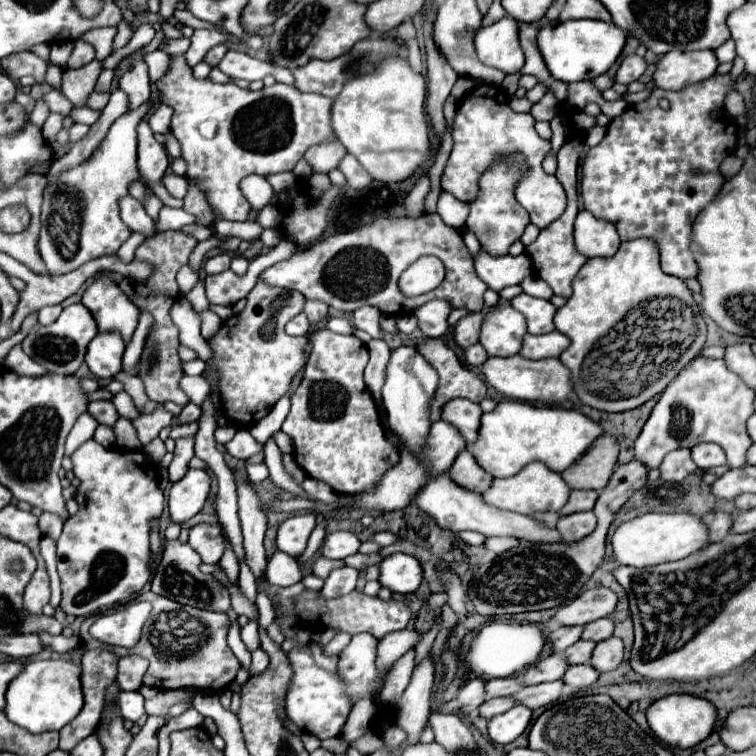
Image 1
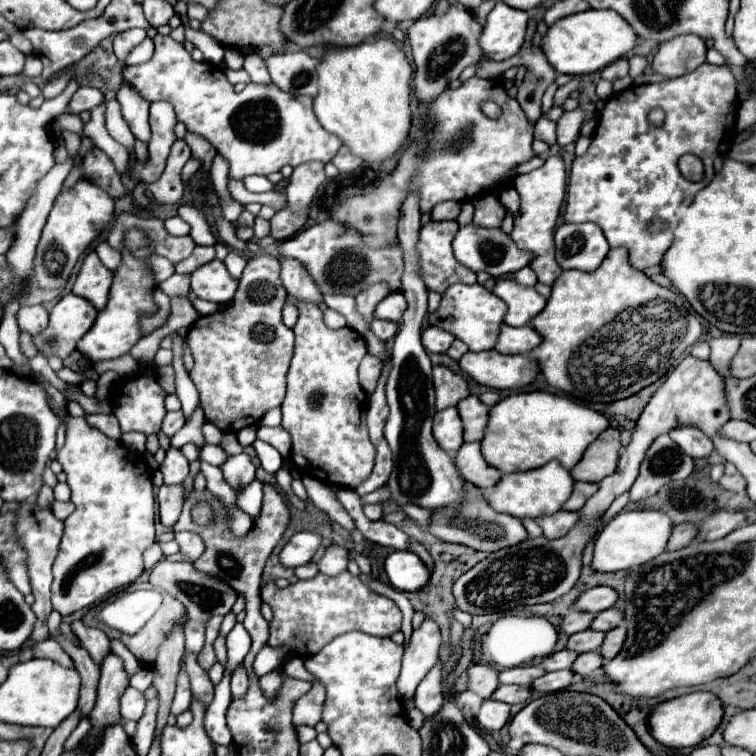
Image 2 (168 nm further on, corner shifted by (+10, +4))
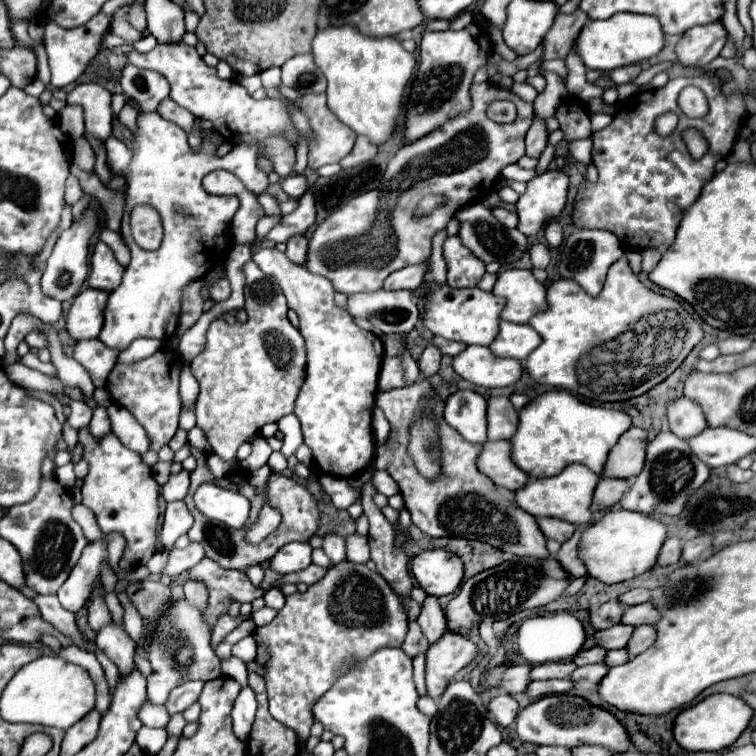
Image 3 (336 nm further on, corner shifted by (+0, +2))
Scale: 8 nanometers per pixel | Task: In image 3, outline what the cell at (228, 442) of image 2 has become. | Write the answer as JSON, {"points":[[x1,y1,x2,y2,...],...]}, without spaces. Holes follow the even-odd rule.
{"points":[[279,451,271,454,267,464,274,472,282,472,288,466,286,458]]}

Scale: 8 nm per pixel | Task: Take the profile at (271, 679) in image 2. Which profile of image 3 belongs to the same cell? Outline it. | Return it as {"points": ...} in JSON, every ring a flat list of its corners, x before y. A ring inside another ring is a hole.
{"points":[[349,560,331,564,325,576,309,586,305,594,289,596,271,624,253,632,255,642,265,644,269,652,263,678,271,716,295,730,301,744,305,744,313,726,313,704,357,662,379,648,399,648,405,634,407,612,383,576]]}

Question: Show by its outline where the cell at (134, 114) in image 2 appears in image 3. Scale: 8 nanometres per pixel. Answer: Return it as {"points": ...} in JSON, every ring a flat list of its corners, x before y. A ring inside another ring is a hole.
{"points":[[127,64,121,72,121,88,127,96,141,104,143,112,153,112,157,104,169,96,169,82,155,70,135,68]]}

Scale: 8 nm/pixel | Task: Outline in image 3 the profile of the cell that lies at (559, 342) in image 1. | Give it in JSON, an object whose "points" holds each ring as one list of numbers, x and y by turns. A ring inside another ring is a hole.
{"points":[[501,320,499,334,491,342,489,350,495,356,525,360,539,344,541,344,541,338,539,338,539,334,535,330,531,330,531,326]]}

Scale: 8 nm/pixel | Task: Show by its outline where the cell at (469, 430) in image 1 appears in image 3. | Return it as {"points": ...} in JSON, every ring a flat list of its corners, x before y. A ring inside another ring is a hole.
{"points":[[505,396,491,398,487,408,489,422,489,440,509,440,517,432,519,412,513,408,511,400]]}

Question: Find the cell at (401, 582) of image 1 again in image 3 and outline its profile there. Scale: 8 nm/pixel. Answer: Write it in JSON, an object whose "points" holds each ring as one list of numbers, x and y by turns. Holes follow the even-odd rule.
{"points":[[425,550,411,560,411,572,431,596,453,594,463,580,463,560,449,550]]}

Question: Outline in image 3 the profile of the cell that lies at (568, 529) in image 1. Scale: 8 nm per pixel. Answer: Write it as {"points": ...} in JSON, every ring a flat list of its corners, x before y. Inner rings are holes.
{"points":[[537,518,537,524,539,524,545,538,551,538,551,540,557,540,557,542,569,540,575,532,573,524,567,524,567,522,557,520,557,518]]}

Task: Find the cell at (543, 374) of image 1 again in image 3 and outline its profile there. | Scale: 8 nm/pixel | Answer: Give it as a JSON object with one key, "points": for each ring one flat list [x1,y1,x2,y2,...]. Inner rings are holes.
{"points":[[467,346,453,358,453,370,467,382,485,388,511,386,521,378,521,362,491,356,487,346]]}

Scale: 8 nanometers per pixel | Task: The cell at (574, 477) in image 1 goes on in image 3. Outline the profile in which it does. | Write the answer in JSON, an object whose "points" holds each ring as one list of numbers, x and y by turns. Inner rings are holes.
{"points":[[631,426,611,450,605,476,617,478,637,476,645,464,645,448,647,448,647,432,643,428]]}

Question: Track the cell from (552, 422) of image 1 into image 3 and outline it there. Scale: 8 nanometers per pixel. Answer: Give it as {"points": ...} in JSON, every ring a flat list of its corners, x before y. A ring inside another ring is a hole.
{"points":[[553,390,531,400,519,412,519,418,519,432,511,438,513,460,533,478,555,476,575,462,585,464,601,476,609,450,631,428,631,416,627,412,585,404,565,390]]}

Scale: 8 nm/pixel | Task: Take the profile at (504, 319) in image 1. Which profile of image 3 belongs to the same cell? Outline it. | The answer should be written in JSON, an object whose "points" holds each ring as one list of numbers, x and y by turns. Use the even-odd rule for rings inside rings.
{"points":[[431,284,423,296,423,324,435,334,447,340,463,342,463,344,479,344,487,346,495,340,495,332,499,330,499,312,503,310,503,300,485,292,481,288,451,288,449,284]]}

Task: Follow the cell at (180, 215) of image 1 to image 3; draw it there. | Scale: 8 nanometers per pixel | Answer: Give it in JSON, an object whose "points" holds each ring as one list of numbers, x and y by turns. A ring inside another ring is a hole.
{"points":[[263,248,255,252,253,260,267,276,273,276,277,280,287,298,289,308,295,310,301,320,299,330,307,342,307,378,295,402,295,416,301,422,305,444,313,450,313,462,317,464,317,468,333,476,341,478,357,476,359,470,371,466,375,454,375,442,371,434,371,412,377,394,377,376,383,360,383,344,373,332,359,328,353,316,347,312,347,308,335,304,333,300,335,290,327,278,315,276,303,266,293,264,283,252,275,248]]}

